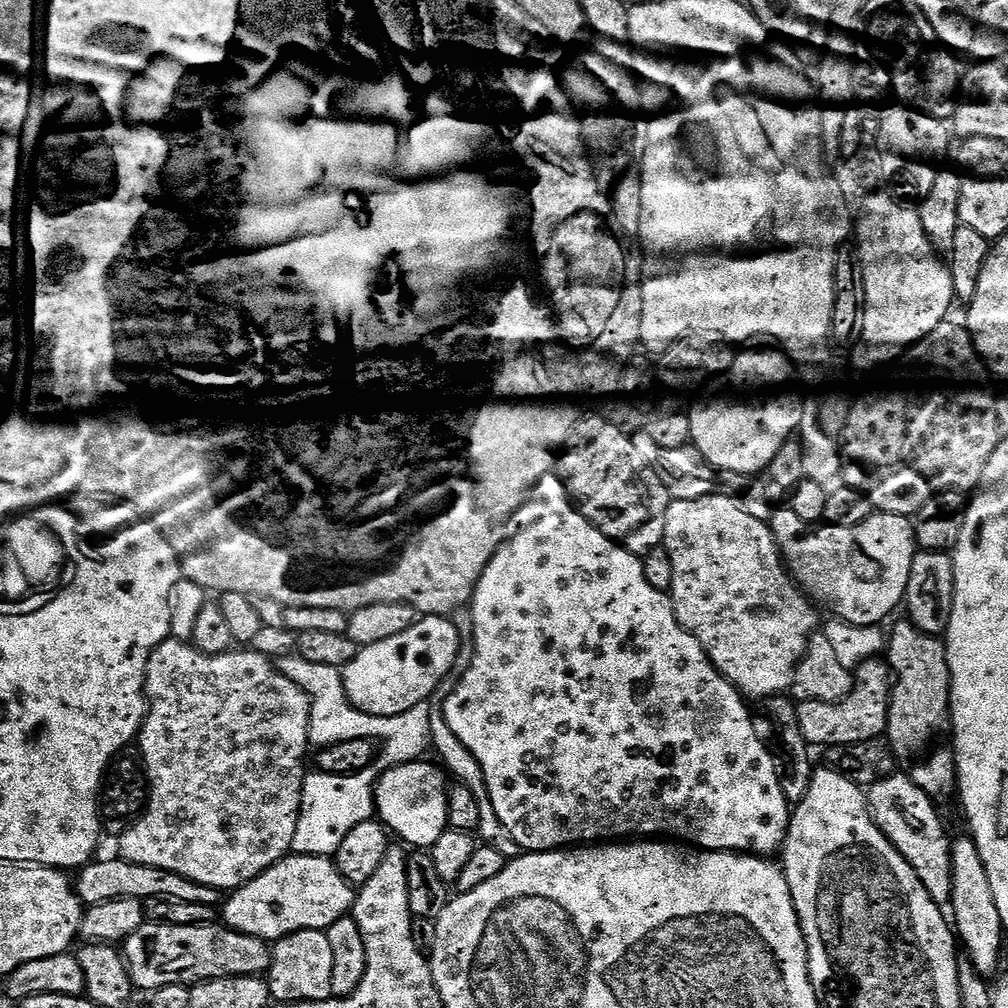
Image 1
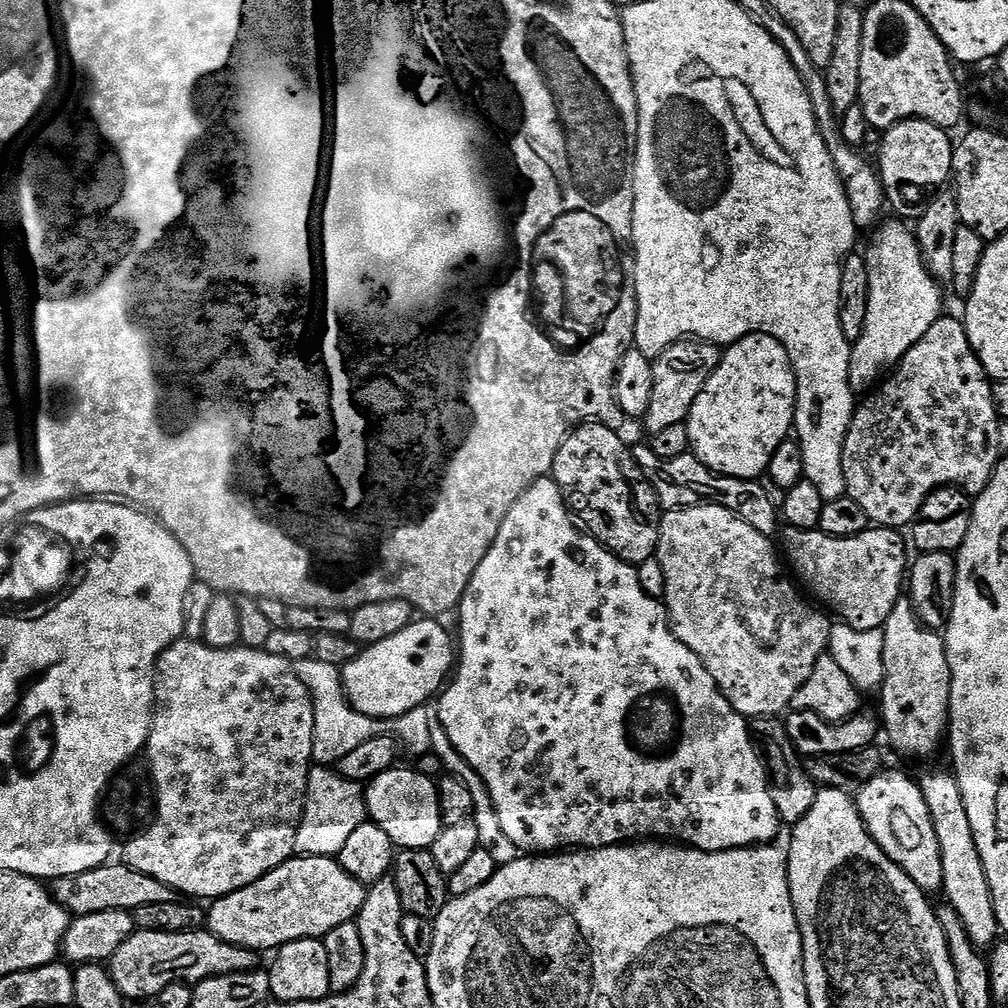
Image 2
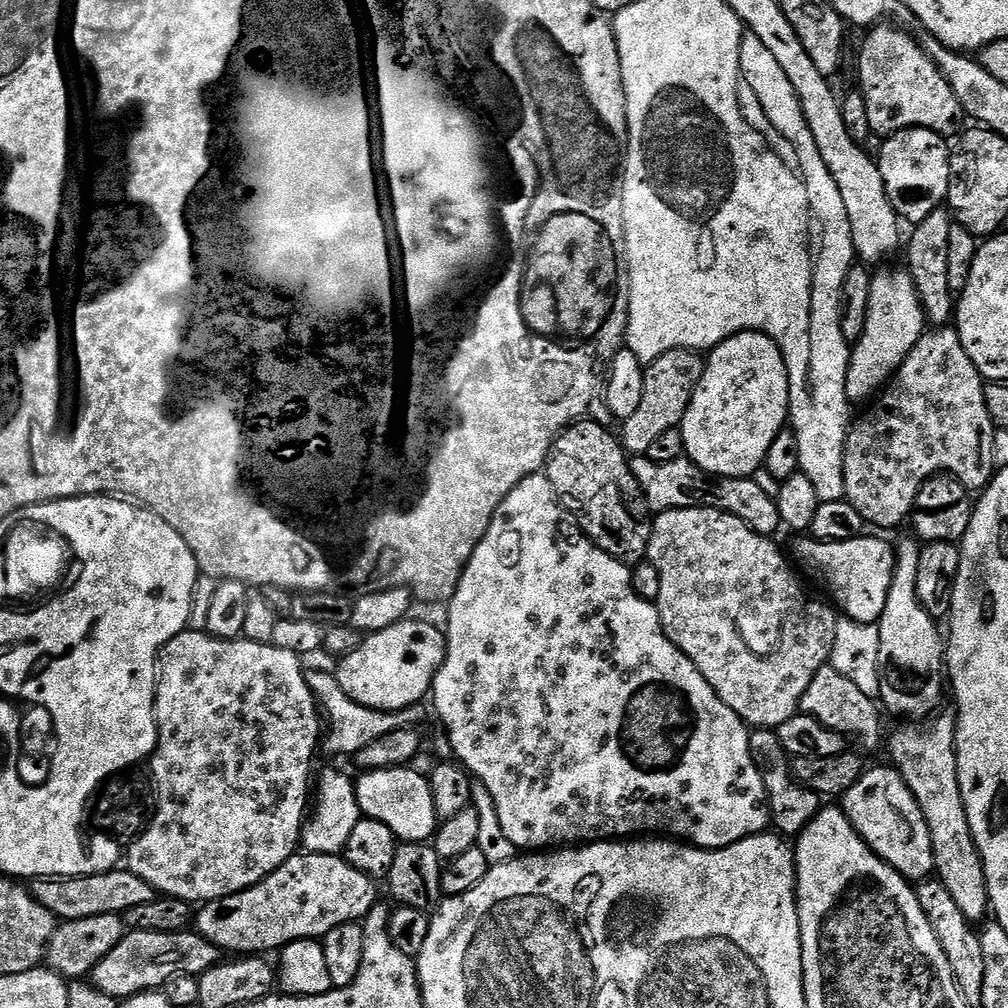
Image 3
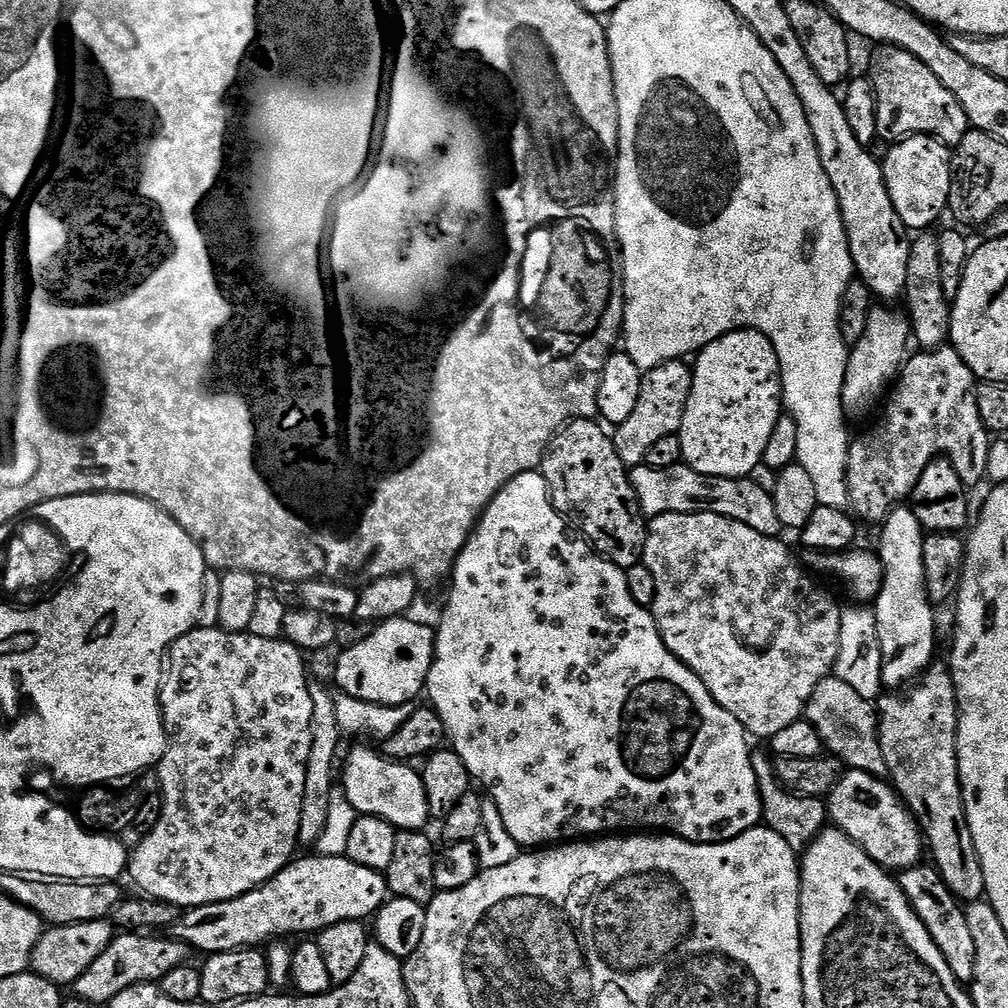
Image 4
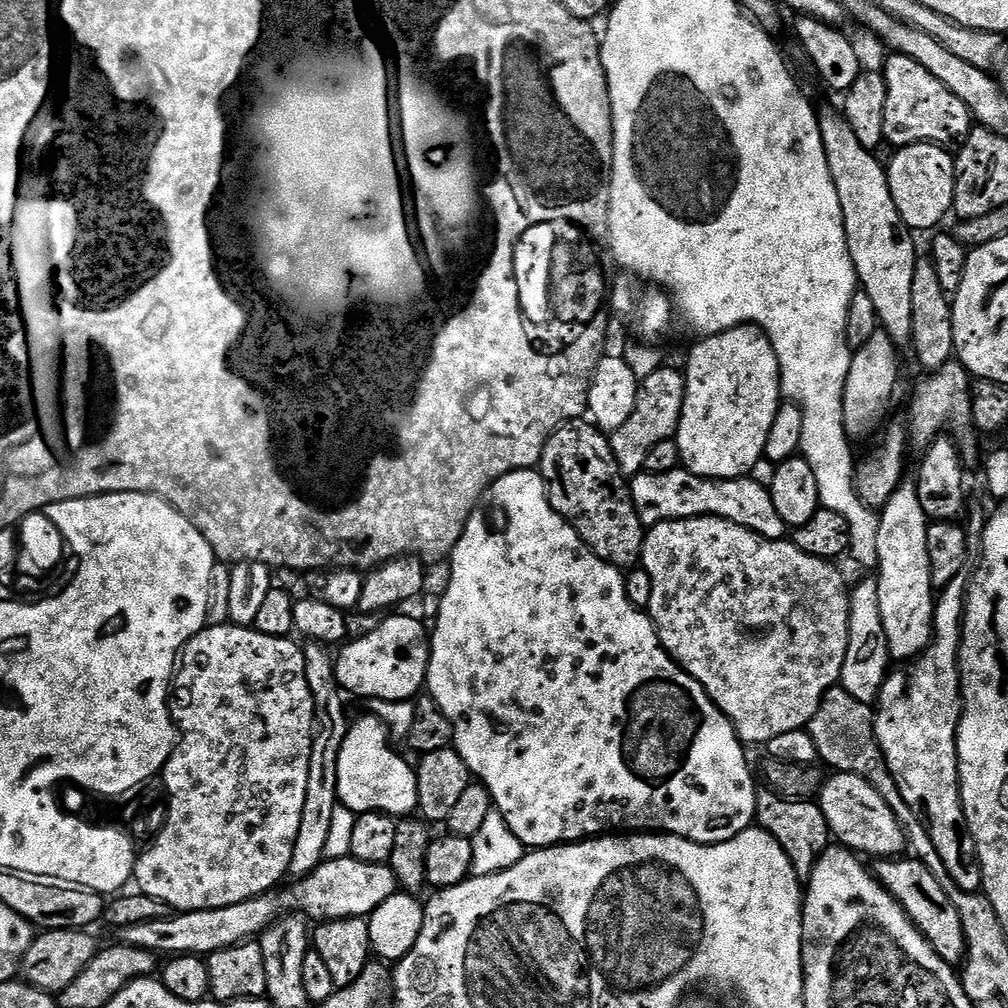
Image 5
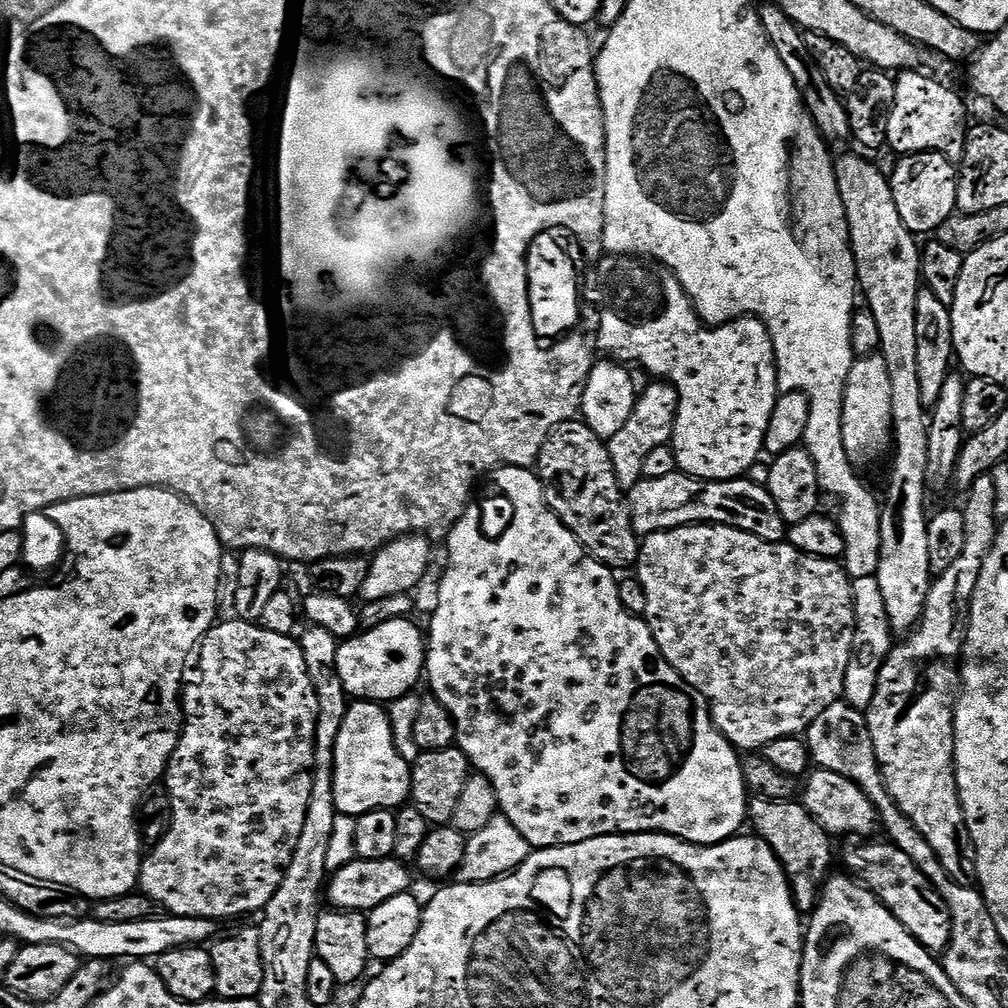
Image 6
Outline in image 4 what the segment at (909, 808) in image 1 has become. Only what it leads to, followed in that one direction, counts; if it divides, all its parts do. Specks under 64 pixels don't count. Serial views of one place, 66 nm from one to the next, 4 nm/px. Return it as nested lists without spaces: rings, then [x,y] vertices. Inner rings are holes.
[[[845,771],[834,786],[834,790],[826,797],[826,803],[831,823],[843,830],[858,846],[862,846],[862,850],[866,850],[866,854],[870,854],[870,858],[883,868],[903,870],[921,863],[920,851],[925,851],[926,841],[920,831],[920,825],[887,779],[871,776],[865,772]]]

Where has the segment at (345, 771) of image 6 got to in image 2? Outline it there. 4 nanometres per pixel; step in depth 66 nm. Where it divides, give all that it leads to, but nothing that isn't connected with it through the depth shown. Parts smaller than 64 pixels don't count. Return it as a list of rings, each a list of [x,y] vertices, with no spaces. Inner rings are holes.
[[[393,766],[386,772],[379,772],[366,788],[366,803],[371,823],[382,826],[386,834],[390,834],[393,845],[397,849],[431,849],[434,838],[438,838],[440,829],[440,807],[438,806],[437,781],[415,772],[412,768]]]

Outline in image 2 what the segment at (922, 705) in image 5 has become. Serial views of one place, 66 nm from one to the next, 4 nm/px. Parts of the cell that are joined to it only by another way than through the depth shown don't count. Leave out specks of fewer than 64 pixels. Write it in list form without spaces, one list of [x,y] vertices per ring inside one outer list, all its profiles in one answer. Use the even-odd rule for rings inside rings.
[[[951,771],[928,772],[924,777],[919,777],[918,783],[930,810],[934,834],[938,836],[944,879],[943,899],[955,910],[958,918],[962,918],[962,926],[966,928],[966,934],[970,934],[970,942],[974,942],[974,946],[981,950],[991,949],[1001,935],[1000,923],[990,894],[990,882],[974,842],[974,830],[970,830],[970,818],[966,818],[966,806],[962,802],[955,775]]]

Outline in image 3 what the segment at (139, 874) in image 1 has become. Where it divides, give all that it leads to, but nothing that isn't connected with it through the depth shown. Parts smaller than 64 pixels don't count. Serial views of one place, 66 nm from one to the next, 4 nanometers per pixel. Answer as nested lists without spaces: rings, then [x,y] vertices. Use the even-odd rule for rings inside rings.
[[[113,870],[89,876],[67,878],[36,878],[31,881],[30,891],[39,904],[46,906],[61,921],[90,918],[94,914],[106,912],[123,914],[130,906],[150,902],[155,900],[158,895],[156,889],[127,870]]]

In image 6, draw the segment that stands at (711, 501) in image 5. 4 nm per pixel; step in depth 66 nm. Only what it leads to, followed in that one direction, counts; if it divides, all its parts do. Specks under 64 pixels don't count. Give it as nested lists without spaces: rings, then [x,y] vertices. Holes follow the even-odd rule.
[[[679,470],[666,474],[666,478],[642,478],[626,492],[636,535],[643,538],[687,524],[721,524],[754,534],[754,538],[762,538],[771,544],[781,543],[786,536],[786,525],[782,514],[778,514],[778,506],[774,506],[774,498],[770,498],[763,483],[755,484],[748,479],[752,478],[699,480]]]

